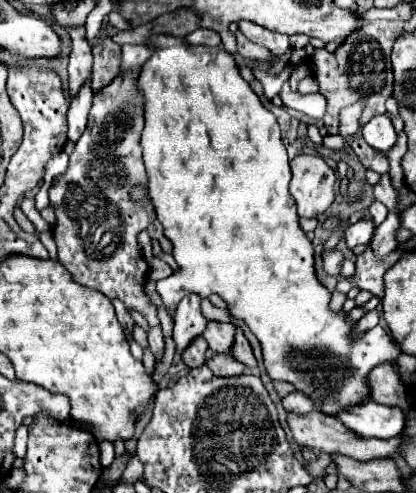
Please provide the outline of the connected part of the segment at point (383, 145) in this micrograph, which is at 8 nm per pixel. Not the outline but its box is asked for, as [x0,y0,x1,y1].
[362,115,396,151]

